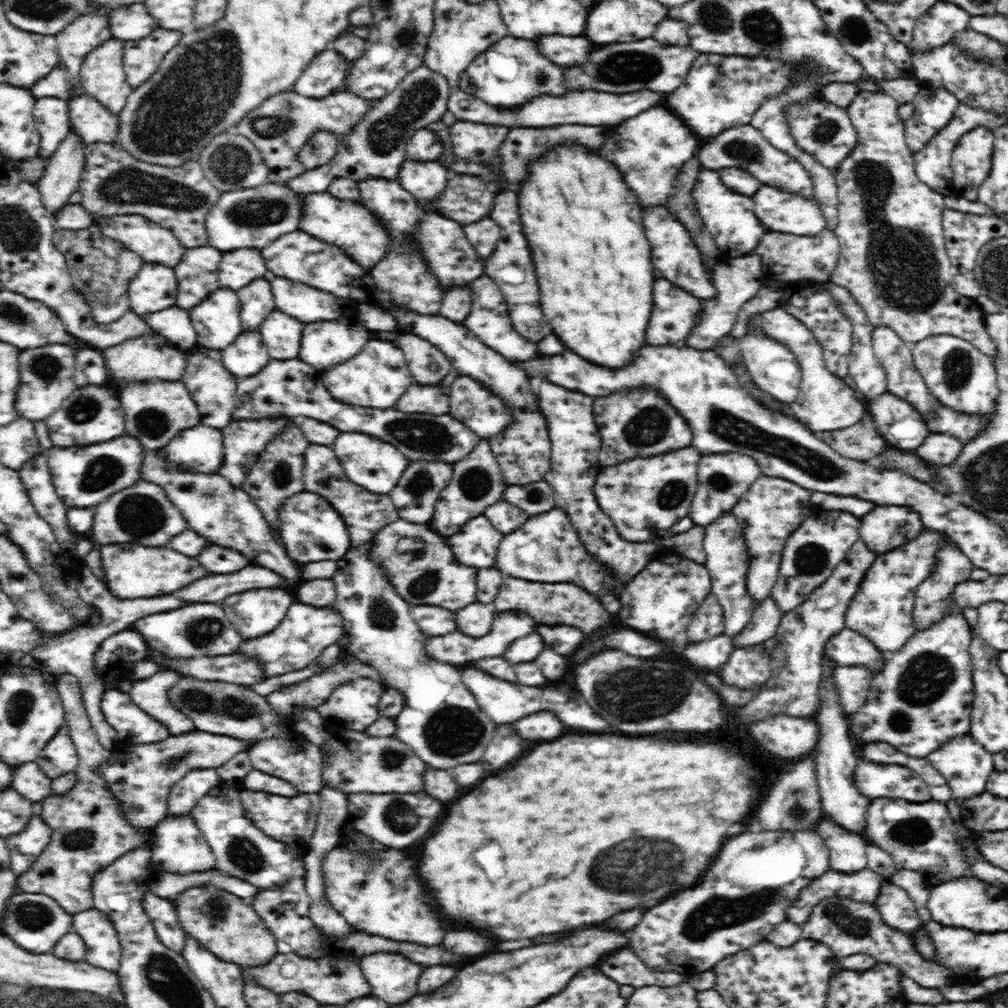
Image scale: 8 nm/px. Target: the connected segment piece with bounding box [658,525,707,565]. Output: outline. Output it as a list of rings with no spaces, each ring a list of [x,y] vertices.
[[[693,526],[688,532],[676,534],[676,536],[663,537],[659,540],[658,555],[662,552],[678,553],[680,557],[697,564],[705,565],[707,555],[703,548],[702,538],[705,537],[702,526]]]

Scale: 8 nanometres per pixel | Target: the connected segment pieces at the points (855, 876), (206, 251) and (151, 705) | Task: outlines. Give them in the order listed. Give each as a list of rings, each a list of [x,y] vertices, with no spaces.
[[[868,867],[850,874],[830,869],[800,890],[795,901],[787,908],[787,920],[802,926],[812,908],[828,897],[844,897],[874,904],[882,879],[880,874]]]
[[[212,246],[184,252],[184,262],[173,266],[177,276],[176,306],[189,313],[211,292],[221,288],[218,278],[220,258],[222,252]]]
[[[160,668],[146,680],[133,681],[127,694],[134,704],[144,708],[152,718],[164,722],[172,736],[184,734],[195,729],[193,720],[176,710],[166,692],[180,682],[181,675],[172,669]]]

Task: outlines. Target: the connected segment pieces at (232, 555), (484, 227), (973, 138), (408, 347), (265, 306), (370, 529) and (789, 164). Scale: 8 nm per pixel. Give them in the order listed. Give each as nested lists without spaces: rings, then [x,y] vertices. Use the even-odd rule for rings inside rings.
[[[212,544],[212,548],[202,549],[200,558],[197,560],[208,570],[209,574],[230,574],[230,572],[238,572],[244,566],[255,565],[252,562],[248,564],[246,557],[242,556],[240,552],[216,544]]]
[[[488,216],[478,222],[463,225],[463,229],[480,259],[485,261],[494,252],[500,240],[500,227]]]
[[[974,128],[960,138],[953,150],[951,169],[954,188],[969,201],[978,202],[977,188],[992,166],[994,144],[993,130]]]
[[[403,333],[398,340],[398,346],[404,350],[408,360],[408,368],[414,380],[420,385],[434,386],[451,370],[451,362],[434,344],[415,334]]]
[[[264,277],[252,280],[237,291],[243,331],[258,329],[270,312],[276,310],[270,281]]]
[[[309,444],[304,452],[304,468],[302,470],[306,491],[319,494],[340,513],[350,533],[351,548],[360,544],[368,544],[375,534],[388,524],[392,524],[398,516],[397,510],[388,496],[376,496],[365,488],[354,484],[344,472],[342,463],[338,462],[332,448],[320,444]]]
[[[750,123],[742,124],[738,128],[724,130],[724,132],[720,132],[720,136],[708,140],[698,150],[698,160],[708,170],[738,166],[738,168],[750,172],[764,185],[776,186],[776,188],[782,188],[786,192],[796,192],[800,196],[814,200],[811,176],[802,168],[802,165],[797,160],[790,158],[785,152],[774,148]]]

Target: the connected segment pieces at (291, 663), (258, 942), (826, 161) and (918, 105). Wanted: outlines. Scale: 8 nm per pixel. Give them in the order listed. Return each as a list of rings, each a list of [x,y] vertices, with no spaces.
[[[298,602],[298,604],[293,604],[284,620],[272,632],[260,638],[244,640],[244,644],[240,646],[240,652],[260,660],[262,666],[266,668],[264,670],[266,677],[272,678],[271,676],[280,676],[306,668],[316,661],[330,644],[337,644],[342,640],[344,633],[344,618],[337,610],[333,610],[330,606],[314,608],[314,606]]]
[[[208,884],[184,890],[176,896],[173,904],[184,932],[224,962],[243,968],[259,967],[268,964],[278,954],[276,937],[266,928],[254,907],[244,904],[239,896]]]
[[[808,100],[806,104],[788,106],[785,115],[790,127],[790,135],[796,144],[827,169],[834,170],[848,156],[848,153],[852,152],[858,142],[858,133],[851,123],[847,108],[823,100]]]
[[[922,84],[913,104],[912,116],[903,123],[906,144],[915,153],[946,127],[960,102],[940,85]]]

